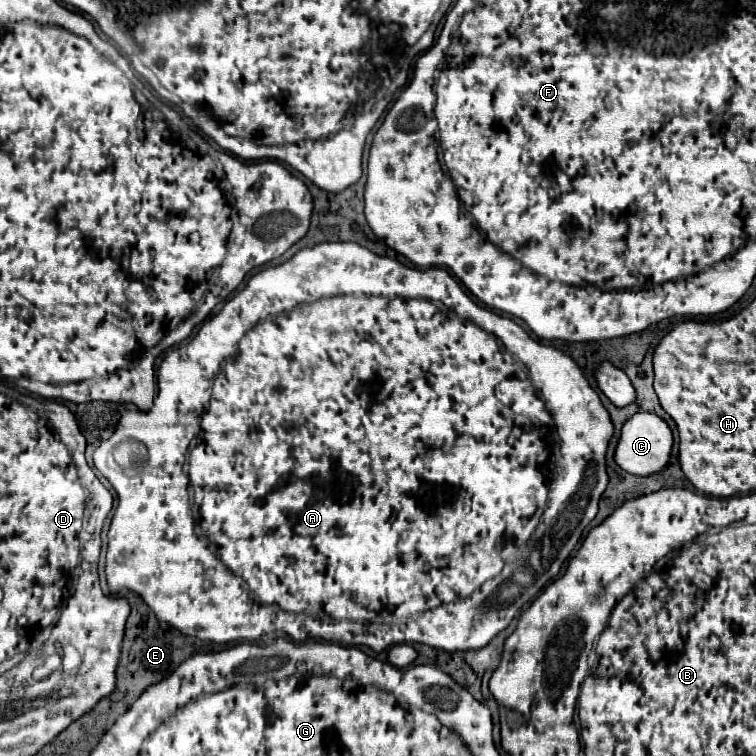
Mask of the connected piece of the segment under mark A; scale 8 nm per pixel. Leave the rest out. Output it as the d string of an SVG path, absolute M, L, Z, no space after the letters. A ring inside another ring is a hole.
M354 242L316 244L314 248L300 250L276 268L254 274L242 292L228 300L212 318L204 320L190 342L172 350L162 360L154 406L148 412L130 406L122 414L116 432L96 448L94 466L108 478L118 494L118 508L114 510L108 530L108 586L112 592L124 588L138 592L158 620L168 622L188 636L218 644L272 640L276 634L284 634L296 642L338 642L346 646L368 646L374 652L388 650L402 642L420 642L446 652L484 648L552 578L560 574L582 530L598 514L600 496L608 486L606 448L612 432L614 428L606 408L572 358L556 348L538 344L514 320L482 306L476 308L476 302L444 268L414 270ZM194 436L196 446L190 450L186 474L186 452ZM128 440L146 446L148 466L132 466L132 470L128 470L112 458L112 450ZM188 476L192 482L196 524L216 556L196 534L188 496Z

